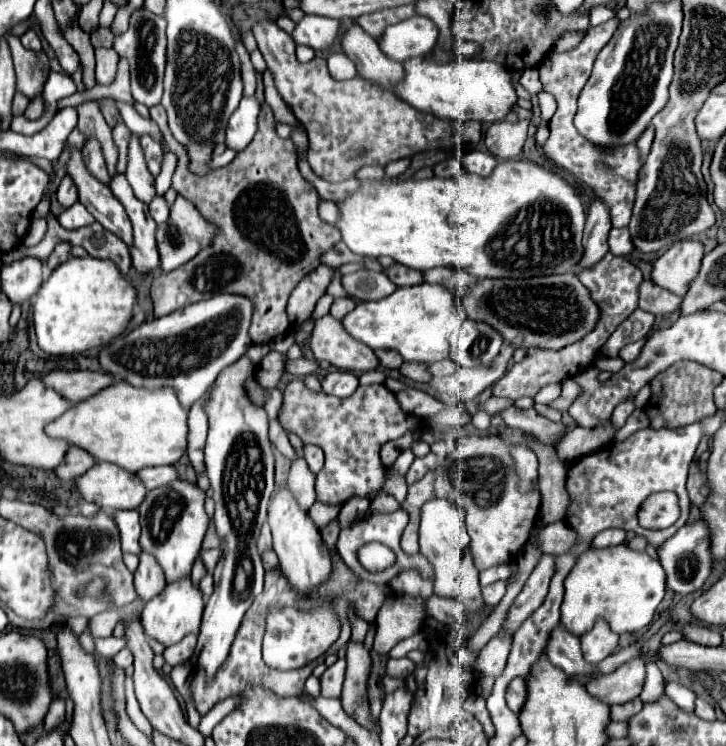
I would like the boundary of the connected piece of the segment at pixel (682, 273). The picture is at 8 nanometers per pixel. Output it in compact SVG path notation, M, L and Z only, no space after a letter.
M695 240L675 242L655 264L651 270L651 280L673 292L673 294L687 294L687 286L699 274L699 266L703 260L703 244Z

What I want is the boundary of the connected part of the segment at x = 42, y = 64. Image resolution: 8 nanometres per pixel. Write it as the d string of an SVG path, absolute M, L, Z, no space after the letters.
M7 38L9 48L13 52L15 72L17 72L17 92L25 94L27 98L37 98L47 82L49 74L49 58L45 52L33 52L21 46L19 38Z

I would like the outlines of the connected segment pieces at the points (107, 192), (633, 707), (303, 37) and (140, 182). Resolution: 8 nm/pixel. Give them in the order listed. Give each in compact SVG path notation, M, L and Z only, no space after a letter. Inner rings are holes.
M65 144L65 150L69 150L69 162L67 162L67 176L73 178L79 194L79 202L95 216L95 220L119 236L125 244L131 246L133 232L131 222L127 218L127 212L123 210L123 204L111 194L111 188L87 170L83 162L83 152L71 144Z
M633 698L631 702L627 702L627 704L623 704L623 706L613 706L613 708L611 708L611 720L621 720L621 722L625 722L625 720L629 720L631 716L635 716L641 708L643 708L641 698Z
M303 16L291 32L297 44L317 44L317 50L331 46L339 36L339 20L323 16Z
M131 134L129 142L129 162L125 170L125 178L131 184L135 196L141 202L151 202L155 198L155 186L153 186L153 174L147 170L145 158L143 158L143 148L139 142L139 134Z

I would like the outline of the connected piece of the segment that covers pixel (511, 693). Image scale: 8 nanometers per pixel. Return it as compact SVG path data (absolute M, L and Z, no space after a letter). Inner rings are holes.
M515 678L507 688L507 706L519 714L527 702L527 678Z

